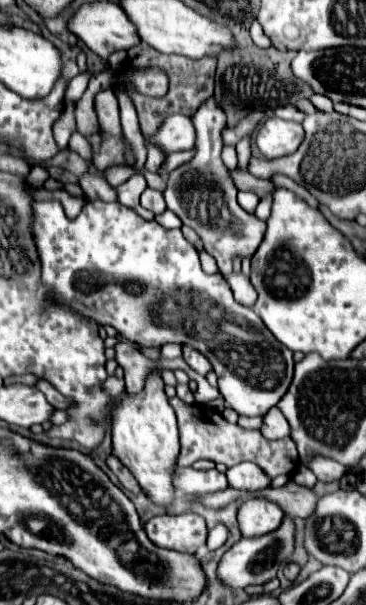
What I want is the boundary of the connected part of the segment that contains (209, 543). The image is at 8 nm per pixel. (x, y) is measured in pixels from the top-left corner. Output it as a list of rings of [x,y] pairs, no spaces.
[[[218,524],[216,528],[212,528],[212,530],[208,532],[208,537],[205,545],[201,546],[197,550],[196,555],[202,558],[209,551],[214,551],[216,548],[220,548],[220,546],[226,542],[226,538],[228,538],[228,530],[226,530],[226,526]]]

